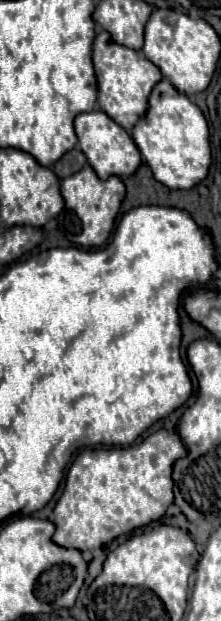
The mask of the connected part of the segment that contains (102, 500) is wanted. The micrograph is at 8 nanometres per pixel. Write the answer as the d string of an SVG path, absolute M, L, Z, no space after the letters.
M157 430L131 448L87 448L71 464L65 490L53 508L55 544L63 548L95 550L117 536L159 520L173 504L173 464L187 456L177 432Z

